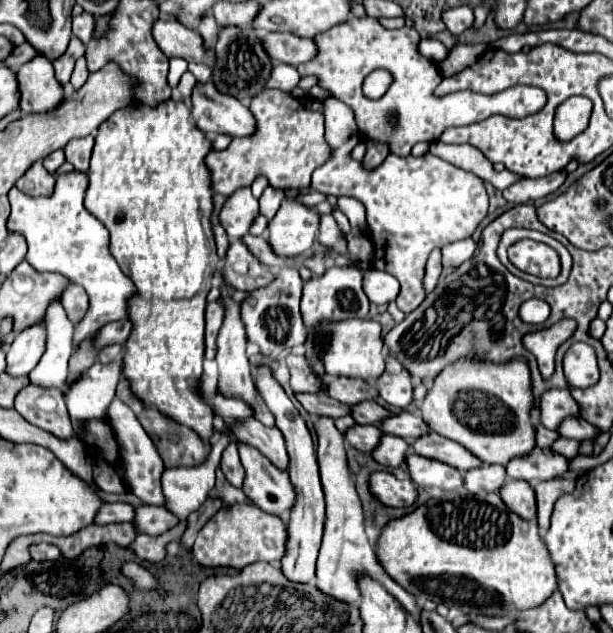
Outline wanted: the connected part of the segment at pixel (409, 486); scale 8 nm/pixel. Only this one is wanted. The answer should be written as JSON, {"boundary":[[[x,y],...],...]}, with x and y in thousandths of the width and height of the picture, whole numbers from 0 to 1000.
{"boundary":[[[617,742],[604,749],[604,780],[626,799],[669,799],[679,790],[672,758],[649,758],[643,749]]]}

